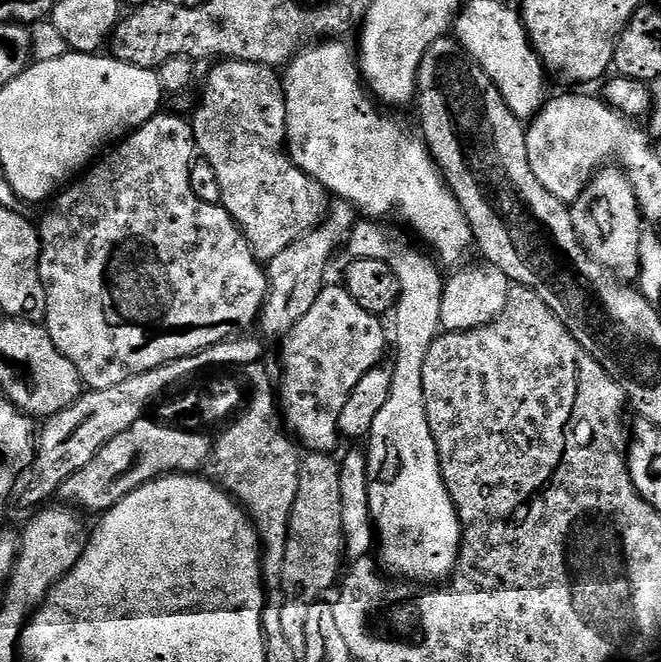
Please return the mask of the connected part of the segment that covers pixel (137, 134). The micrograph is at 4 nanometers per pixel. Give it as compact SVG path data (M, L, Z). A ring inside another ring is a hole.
M167 110L161 111L151 116L135 132L129 132L104 155L101 155L83 175L73 179L47 205L48 213L45 214L44 221L39 221L38 224L40 277L44 279L46 290L46 314L42 323L47 328L54 346L58 346L58 350L62 350L62 354L66 354L70 362L74 362L74 370L78 370L81 381L89 389L98 390L106 390L118 382L126 382L126 378L134 378L134 374L146 374L146 370L154 370L154 366L192 356L203 348L233 339L237 334L243 333L240 332L243 328L250 327L259 316L261 319L265 311L264 299L268 296L268 274L265 265L256 259L256 253L249 246L242 230L233 222L223 206L202 202L202 198L198 198L198 194L190 190L190 166L193 160L197 159L198 149L196 141L192 138L191 123L187 119L171 116Z

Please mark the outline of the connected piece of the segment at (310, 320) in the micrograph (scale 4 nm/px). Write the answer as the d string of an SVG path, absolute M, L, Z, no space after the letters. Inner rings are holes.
M326 286L306 318L279 341L284 373L280 380L278 376L278 408L287 431L308 452L337 451L340 415L346 398L350 398L365 374L385 363L384 351L389 351L390 336L384 333L384 323L381 317L362 310L343 286Z

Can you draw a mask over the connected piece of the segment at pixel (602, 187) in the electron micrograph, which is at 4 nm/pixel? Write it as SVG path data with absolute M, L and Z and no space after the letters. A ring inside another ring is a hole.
M605 166L592 177L577 200L571 201L574 230L582 242L590 243L590 255L608 272L615 272L621 282L636 282L640 278L640 237L642 217L636 206L628 208L624 197L632 192L632 180L623 167Z

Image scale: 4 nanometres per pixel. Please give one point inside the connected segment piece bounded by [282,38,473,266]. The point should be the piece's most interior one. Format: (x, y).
(335, 133)

